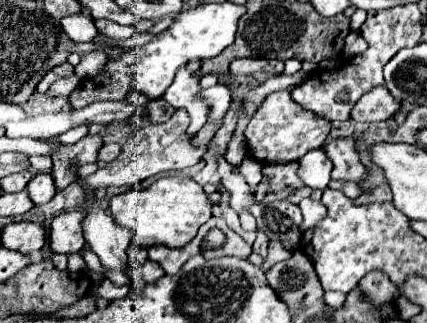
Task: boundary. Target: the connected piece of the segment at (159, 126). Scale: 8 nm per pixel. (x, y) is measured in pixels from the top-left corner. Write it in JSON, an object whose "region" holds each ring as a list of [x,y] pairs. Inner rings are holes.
{"region":[[[177,109],[169,121],[165,123],[155,123],[155,125],[147,125],[147,127],[136,128],[128,136],[125,144],[122,146],[123,153],[111,161],[105,169],[97,169],[93,175],[83,177],[79,181],[81,187],[89,187],[89,189],[99,189],[99,187],[133,187],[135,183],[153,177],[157,173],[165,173],[165,171],[179,171],[185,167],[195,165],[197,161],[203,159],[207,147],[197,149],[191,145],[191,139],[187,139],[185,129],[189,127],[189,115],[185,109]]]}

